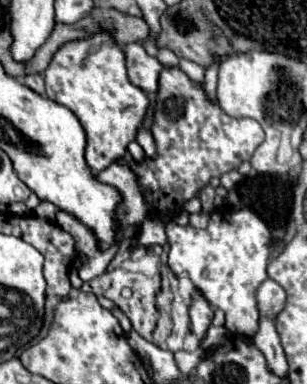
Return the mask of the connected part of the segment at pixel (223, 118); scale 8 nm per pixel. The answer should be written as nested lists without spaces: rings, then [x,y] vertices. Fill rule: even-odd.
[[[164,67],[158,81],[158,95],[154,107],[154,125],[152,135],[156,141],[156,157],[146,157],[142,161],[130,159],[126,165],[136,173],[140,191],[148,207],[154,207],[154,215],[162,221],[170,221],[170,209],[182,207],[186,201],[200,195],[200,191],[210,183],[212,177],[222,177],[232,169],[238,169],[240,163],[250,161],[256,147],[264,141],[262,127],[250,117],[230,117],[226,115],[218,103],[210,101],[202,83],[192,81],[184,71],[178,67]]]

